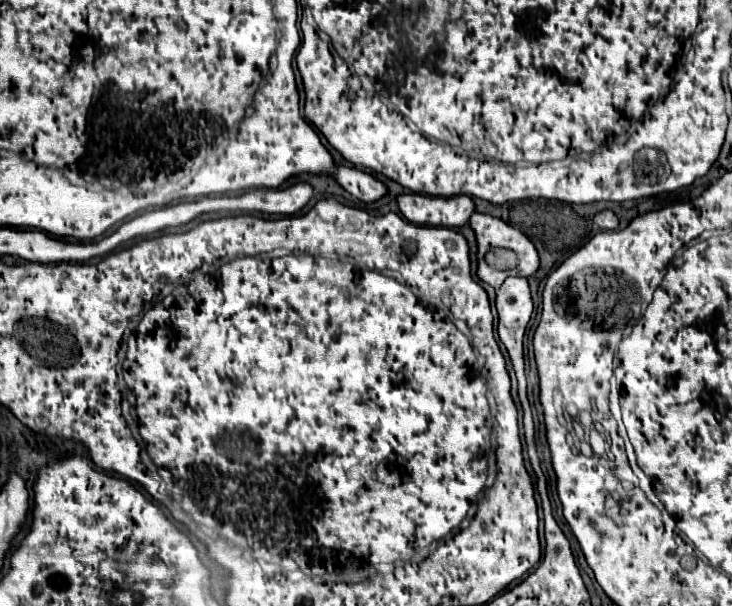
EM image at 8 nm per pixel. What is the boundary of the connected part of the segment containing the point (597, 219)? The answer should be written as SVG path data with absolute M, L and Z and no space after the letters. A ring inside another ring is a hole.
M602 210L594 216L594 224L600 226L602 230L614 230L614 228L618 228L618 218L612 210Z

